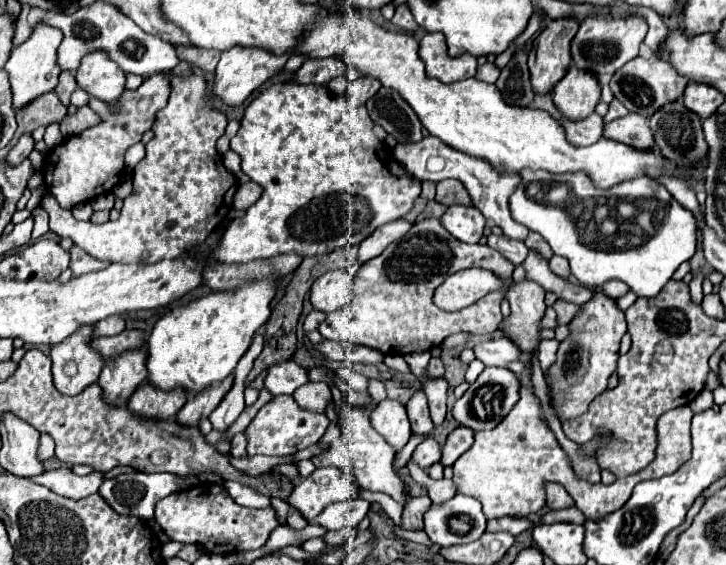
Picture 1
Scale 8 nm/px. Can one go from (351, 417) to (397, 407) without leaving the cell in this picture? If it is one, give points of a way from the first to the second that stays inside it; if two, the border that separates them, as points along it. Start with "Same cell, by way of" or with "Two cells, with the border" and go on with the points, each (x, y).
Two cells, with the border (374, 405), (370, 415), (371, 426), (376, 430), (376, 433), (383, 436), (387, 444), (396, 453)

